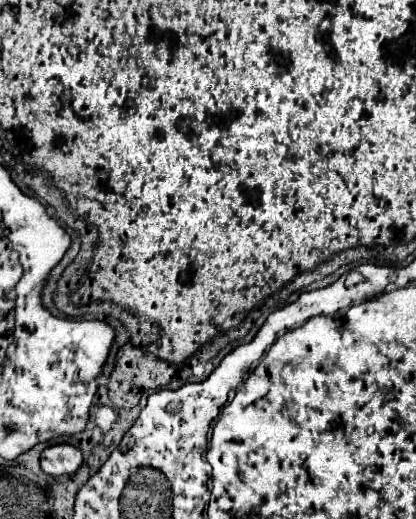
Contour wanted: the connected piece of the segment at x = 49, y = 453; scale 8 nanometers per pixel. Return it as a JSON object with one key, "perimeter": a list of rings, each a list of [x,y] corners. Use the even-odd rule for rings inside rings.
{"perimeter":[[[52,445],[44,449],[40,455],[42,471],[54,477],[72,475],[78,471],[80,465],[82,465],[82,453],[72,445]]]}

